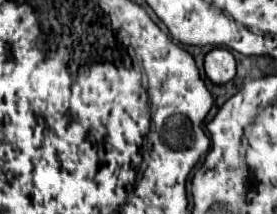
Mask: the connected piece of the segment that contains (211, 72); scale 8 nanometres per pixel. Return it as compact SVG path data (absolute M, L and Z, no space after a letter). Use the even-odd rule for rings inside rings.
M223 47L211 49L205 55L205 73L217 85L229 83L235 77L235 57L231 51Z

